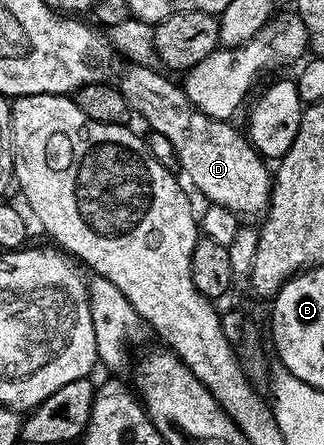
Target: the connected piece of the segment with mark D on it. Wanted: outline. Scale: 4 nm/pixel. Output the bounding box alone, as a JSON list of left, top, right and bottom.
[119,63,273,218]

